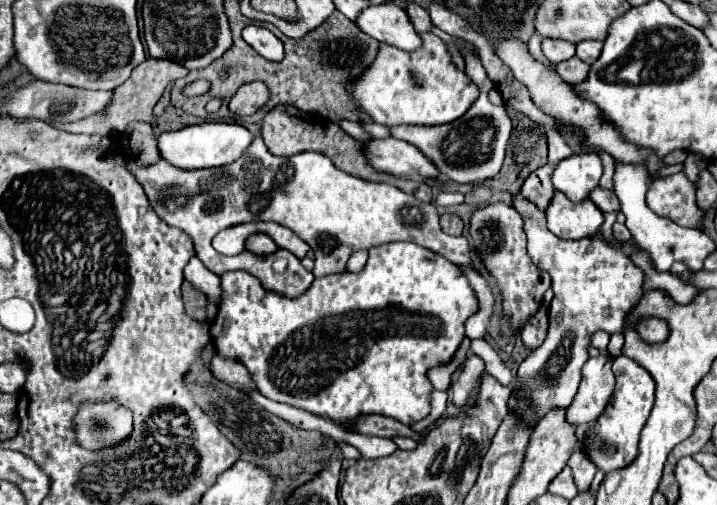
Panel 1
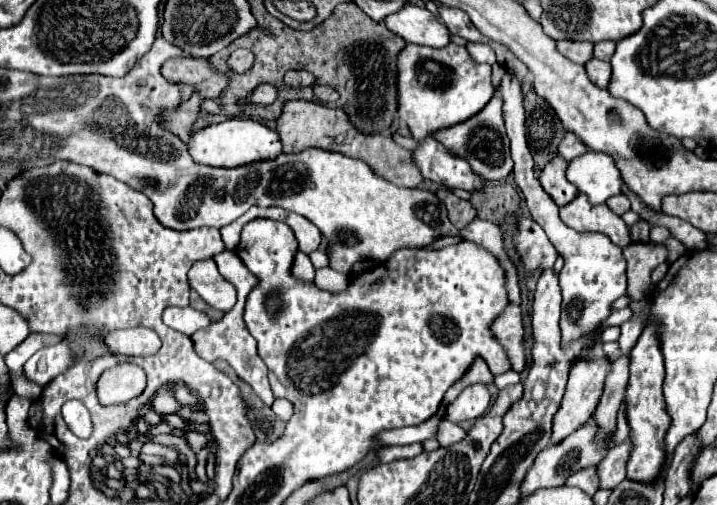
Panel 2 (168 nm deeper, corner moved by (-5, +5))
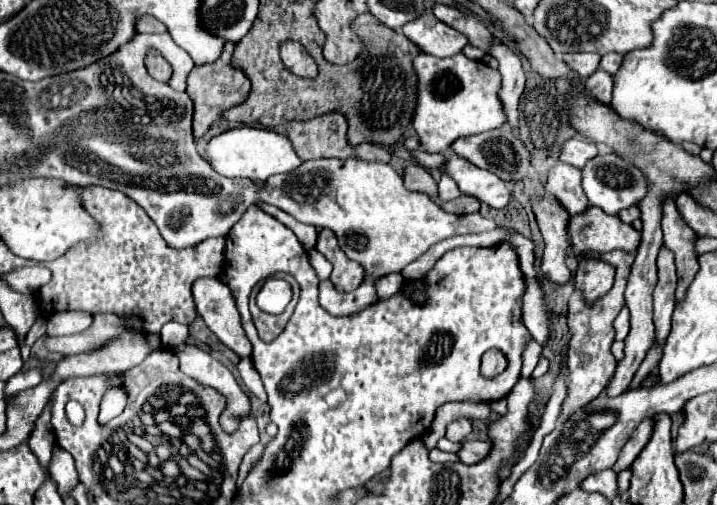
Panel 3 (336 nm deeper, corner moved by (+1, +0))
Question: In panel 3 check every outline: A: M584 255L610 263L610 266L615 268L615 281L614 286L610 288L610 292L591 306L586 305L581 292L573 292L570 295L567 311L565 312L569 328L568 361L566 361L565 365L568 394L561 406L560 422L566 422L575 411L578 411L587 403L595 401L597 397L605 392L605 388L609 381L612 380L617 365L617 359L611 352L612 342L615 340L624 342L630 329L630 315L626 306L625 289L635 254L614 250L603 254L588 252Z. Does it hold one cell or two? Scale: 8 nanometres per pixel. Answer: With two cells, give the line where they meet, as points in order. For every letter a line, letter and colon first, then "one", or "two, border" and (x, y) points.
A: two, border (625, 306), (612, 321), (615, 339)

